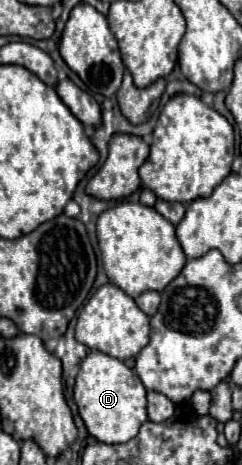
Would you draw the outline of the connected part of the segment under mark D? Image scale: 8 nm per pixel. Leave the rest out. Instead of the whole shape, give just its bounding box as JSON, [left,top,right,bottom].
[73,350,147,444]

